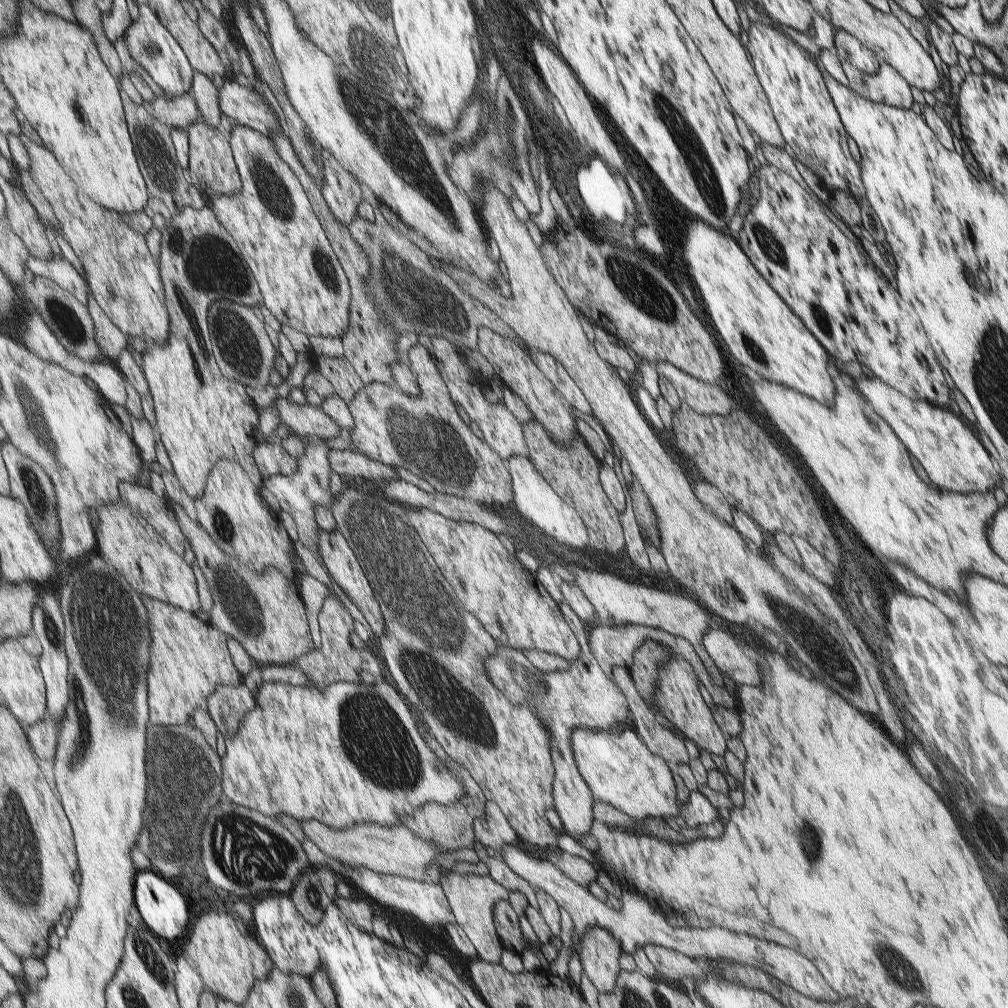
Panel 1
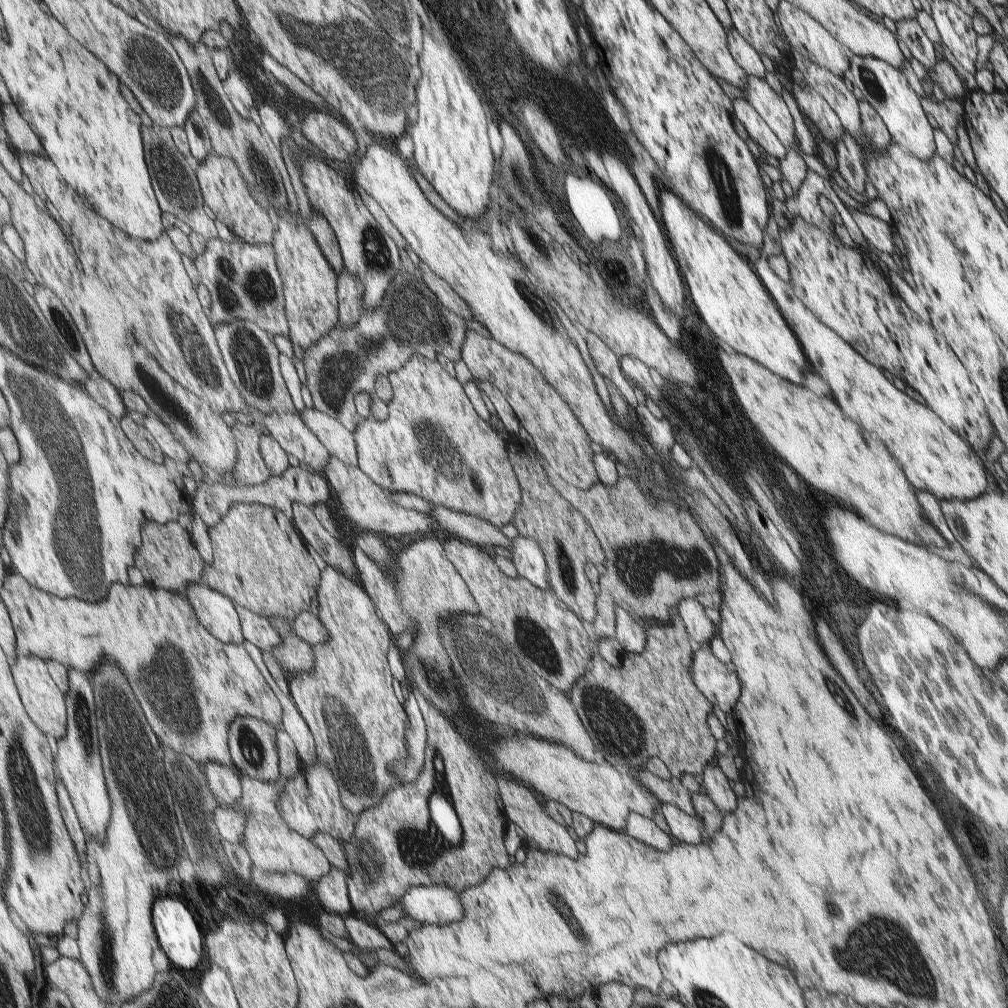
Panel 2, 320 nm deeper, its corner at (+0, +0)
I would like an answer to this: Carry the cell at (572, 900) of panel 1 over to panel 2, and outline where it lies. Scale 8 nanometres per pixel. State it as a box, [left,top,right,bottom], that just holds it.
[403,885,463,925]

